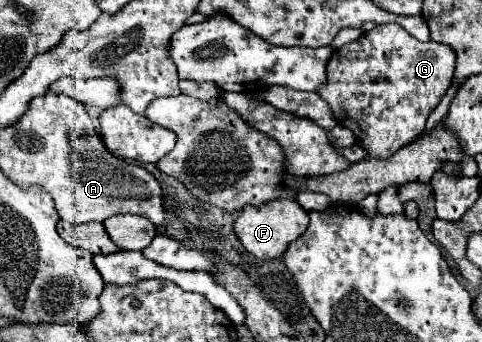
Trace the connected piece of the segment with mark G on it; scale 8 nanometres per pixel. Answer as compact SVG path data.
M391 22L379 24L371 32L365 32L359 40L335 50L327 64L327 82L315 92L325 98L335 114L335 120L355 134L355 140L367 152L367 158L385 160L401 146L411 144L425 130L427 116L441 102L453 80L453 70L455 54L449 46L435 44L433 40L419 42L399 24Z

